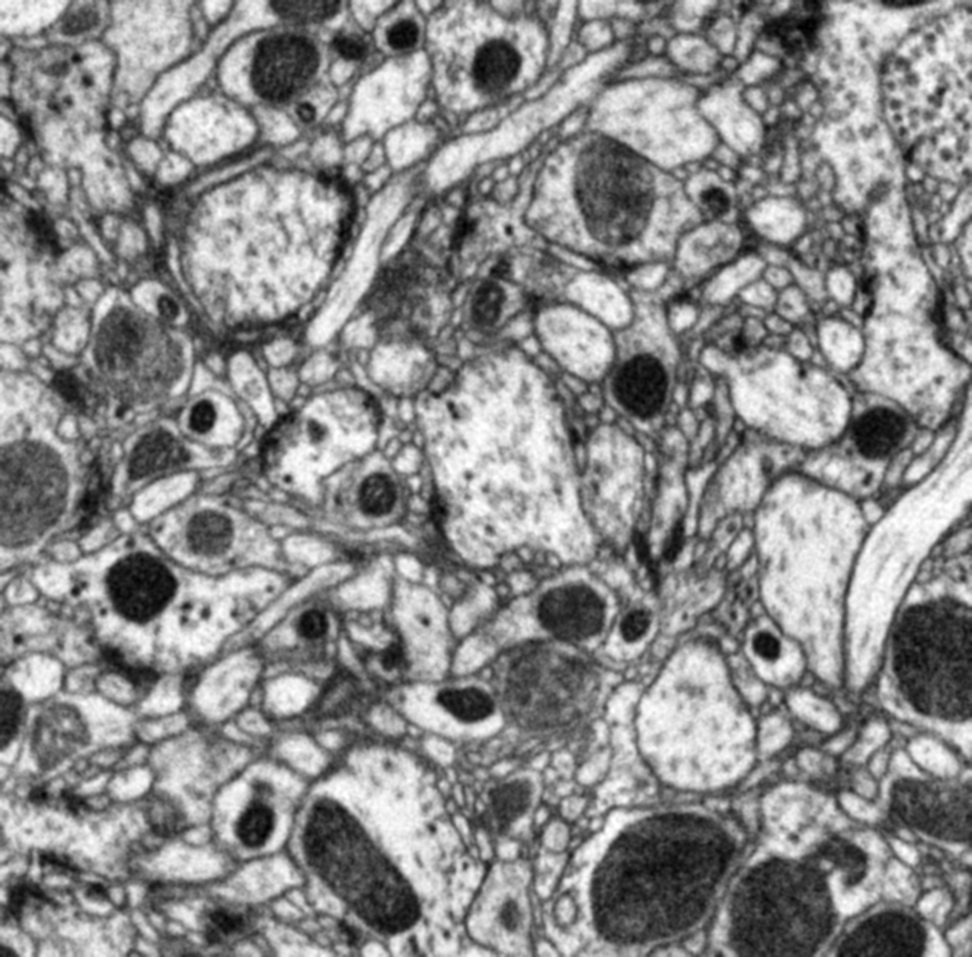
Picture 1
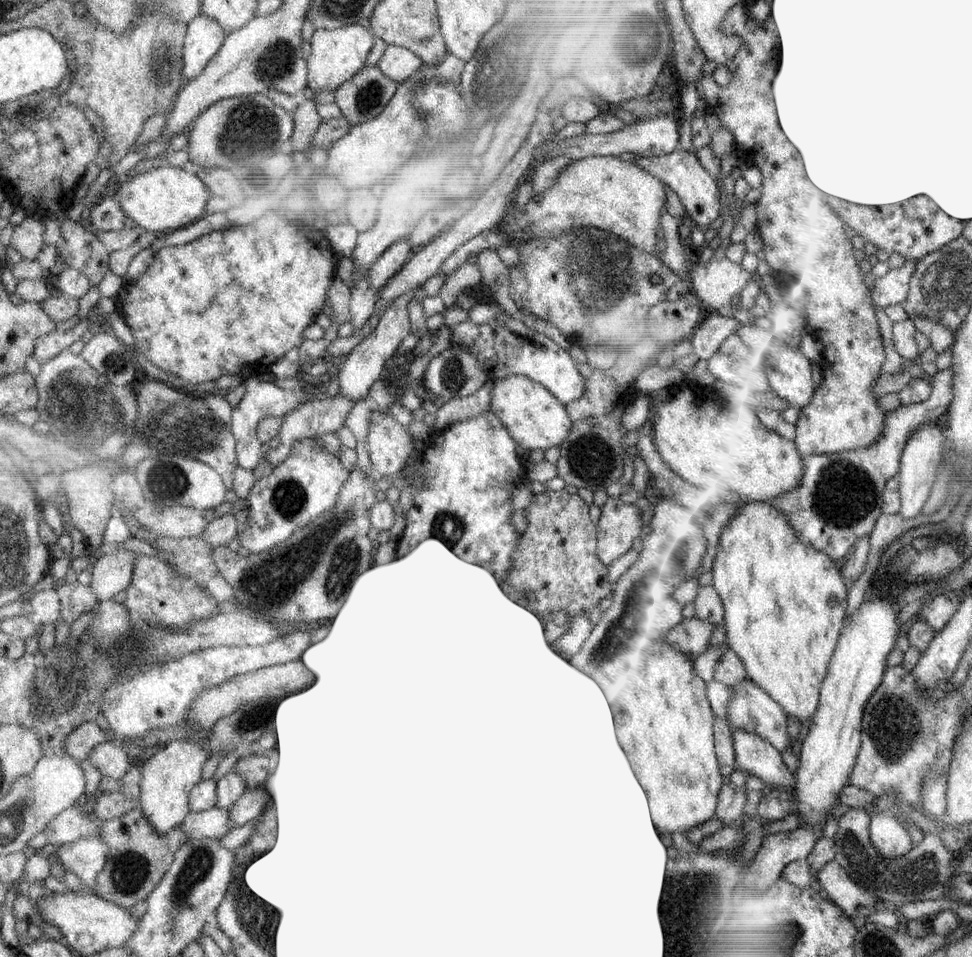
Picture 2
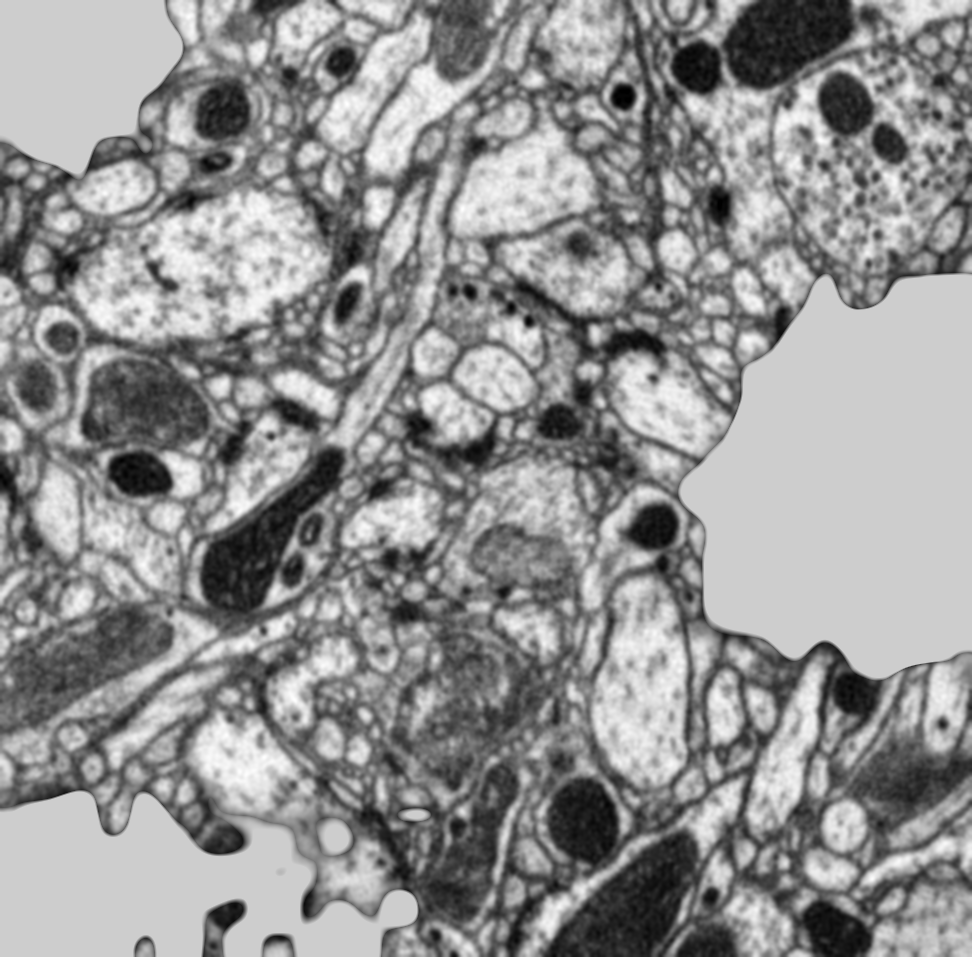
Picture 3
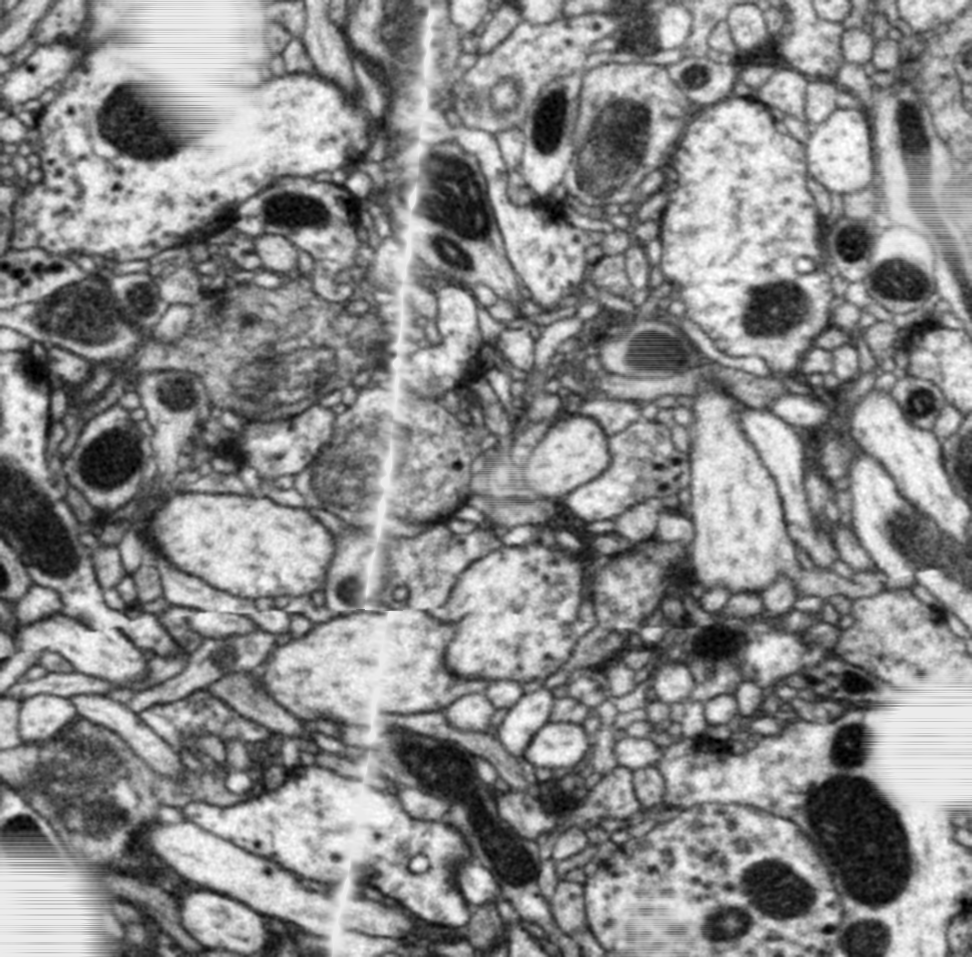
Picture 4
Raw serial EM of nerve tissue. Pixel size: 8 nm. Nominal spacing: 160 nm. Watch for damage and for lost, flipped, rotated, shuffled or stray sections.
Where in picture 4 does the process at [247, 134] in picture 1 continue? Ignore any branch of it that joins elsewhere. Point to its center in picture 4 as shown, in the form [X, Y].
[839, 159]

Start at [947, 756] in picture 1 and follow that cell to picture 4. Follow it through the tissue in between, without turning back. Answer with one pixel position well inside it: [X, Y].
[41, 717]

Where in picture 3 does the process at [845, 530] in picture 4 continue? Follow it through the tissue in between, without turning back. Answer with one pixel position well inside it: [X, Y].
[518, 43]

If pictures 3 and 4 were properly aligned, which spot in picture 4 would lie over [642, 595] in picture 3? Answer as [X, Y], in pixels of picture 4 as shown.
[288, 552]

